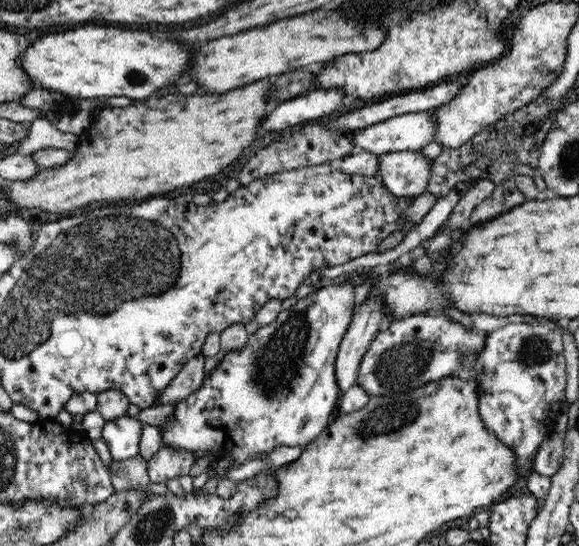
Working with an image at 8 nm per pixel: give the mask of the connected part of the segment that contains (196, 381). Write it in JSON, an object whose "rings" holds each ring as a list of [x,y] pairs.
{"rings":[[[202,354],[190,359],[189,363],[175,375],[172,383],[167,385],[167,389],[163,389],[163,393],[155,399],[153,406],[179,403],[187,399],[191,393],[195,393],[197,389],[201,389],[204,377],[204,361],[205,357]]]}

